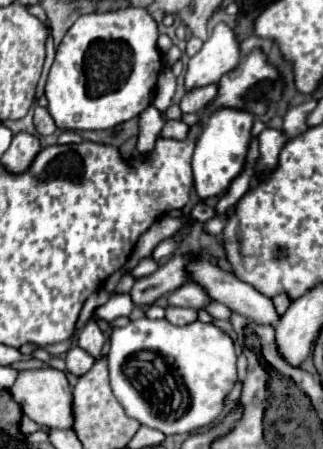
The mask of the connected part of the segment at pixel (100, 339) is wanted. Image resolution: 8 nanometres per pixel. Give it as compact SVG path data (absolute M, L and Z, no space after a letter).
M88 322L88 324L80 330L80 334L78 334L78 346L80 346L82 350L86 350L88 354L92 354L94 358L98 358L104 342L106 342L106 338L104 338L104 334L102 334L102 330L98 328L96 322Z

